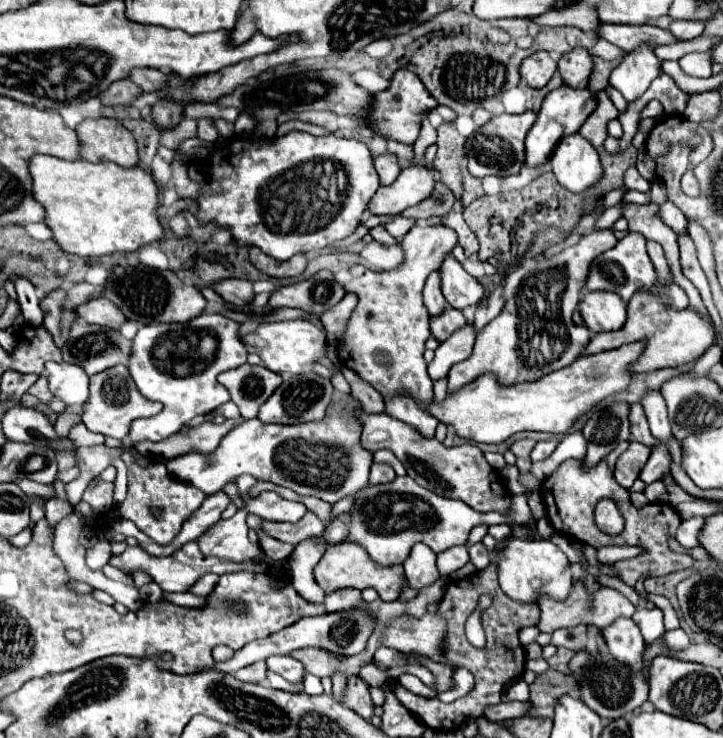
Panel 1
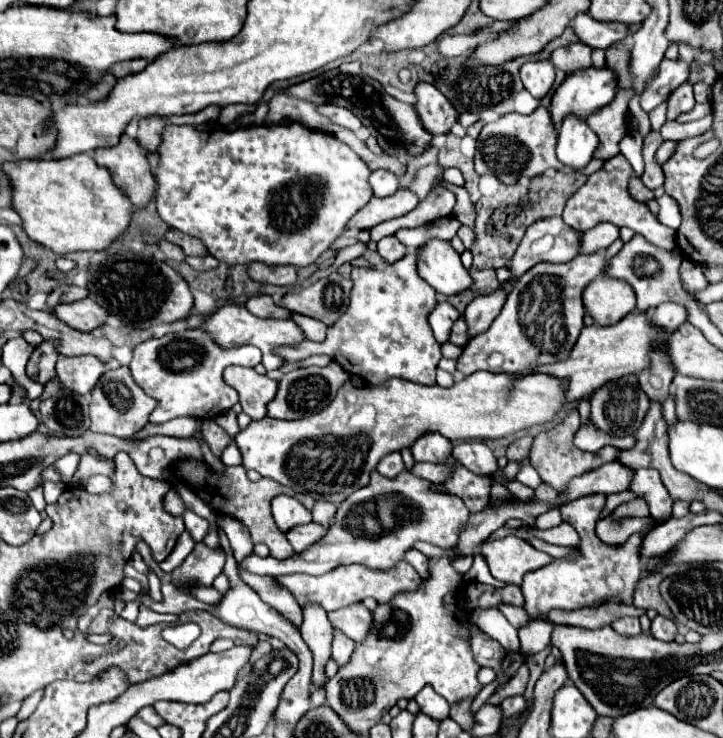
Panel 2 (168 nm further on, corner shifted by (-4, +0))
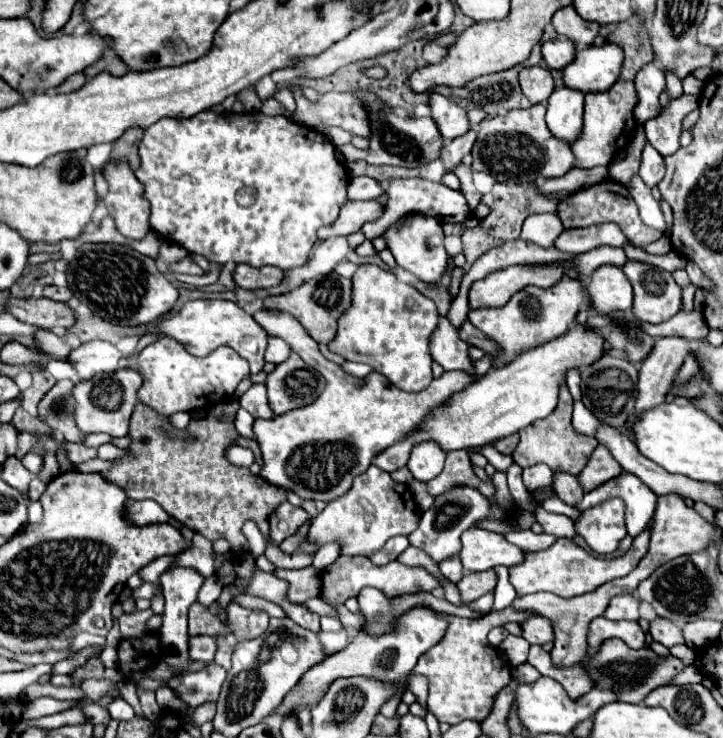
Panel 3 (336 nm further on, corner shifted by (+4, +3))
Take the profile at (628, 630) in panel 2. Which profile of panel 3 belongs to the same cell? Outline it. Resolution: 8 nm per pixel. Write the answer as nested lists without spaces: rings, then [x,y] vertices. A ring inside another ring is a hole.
[[[618,595],[610,601],[608,609],[604,611],[606,619],[626,619],[638,621],[638,599],[634,595]]]

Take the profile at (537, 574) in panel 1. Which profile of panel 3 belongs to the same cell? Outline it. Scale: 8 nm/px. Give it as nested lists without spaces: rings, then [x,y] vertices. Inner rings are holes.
[[[480,527],[462,533],[460,559],[466,571],[488,571],[496,565],[514,567],[524,561],[524,551],[512,545],[504,535]]]

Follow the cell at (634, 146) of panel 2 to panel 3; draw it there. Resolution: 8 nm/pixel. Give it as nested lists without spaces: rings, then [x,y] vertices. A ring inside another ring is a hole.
[[[634,175],[626,187],[628,187],[630,195],[634,197],[634,201],[636,201],[638,209],[640,209],[642,221],[648,227],[654,227],[658,231],[664,231],[664,215],[662,215],[662,211],[658,207],[658,201],[650,193],[650,187],[646,187],[644,181],[638,175]]]

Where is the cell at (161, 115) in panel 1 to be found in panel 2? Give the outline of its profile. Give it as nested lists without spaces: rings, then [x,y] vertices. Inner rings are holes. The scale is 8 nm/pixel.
[[[144,118],[144,120],[140,120],[138,132],[136,132],[138,144],[146,152],[156,152],[164,126],[166,126],[166,120],[160,120],[160,118]]]

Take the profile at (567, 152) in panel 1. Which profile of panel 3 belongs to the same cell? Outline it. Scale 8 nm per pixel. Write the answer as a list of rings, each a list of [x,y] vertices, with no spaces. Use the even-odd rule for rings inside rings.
[[[560,87],[550,95],[546,123],[556,139],[568,145],[580,139],[582,113],[584,113],[582,107],[584,107],[584,95],[574,89]]]

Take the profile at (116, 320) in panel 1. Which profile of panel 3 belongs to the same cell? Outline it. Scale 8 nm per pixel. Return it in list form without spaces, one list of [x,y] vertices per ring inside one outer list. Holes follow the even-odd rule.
[[[46,297],[40,299],[10,299],[8,311],[30,325],[36,325],[40,329],[54,329],[54,327],[66,327],[70,329],[76,323],[74,311],[68,303],[58,303]]]

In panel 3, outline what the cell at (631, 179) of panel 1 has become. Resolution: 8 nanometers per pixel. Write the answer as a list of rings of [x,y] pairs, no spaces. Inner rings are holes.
[[[646,143],[642,149],[642,163],[638,175],[648,187],[656,187],[664,177],[664,157],[650,143]]]

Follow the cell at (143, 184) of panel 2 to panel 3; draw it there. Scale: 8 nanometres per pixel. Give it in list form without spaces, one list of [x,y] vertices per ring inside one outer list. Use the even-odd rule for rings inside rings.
[[[108,161],[102,173],[108,183],[104,203],[116,221],[116,229],[128,239],[142,239],[150,229],[150,205],[144,201],[144,185],[136,181],[128,161]]]

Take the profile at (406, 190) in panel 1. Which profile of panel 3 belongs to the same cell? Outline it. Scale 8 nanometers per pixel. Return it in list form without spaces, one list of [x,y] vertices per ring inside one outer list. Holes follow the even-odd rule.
[[[348,201],[340,209],[338,219],[332,225],[322,227],[318,231],[318,237],[328,239],[334,235],[352,235],[366,221],[376,221],[376,217],[380,217],[380,213],[384,213],[384,205],[380,201]]]

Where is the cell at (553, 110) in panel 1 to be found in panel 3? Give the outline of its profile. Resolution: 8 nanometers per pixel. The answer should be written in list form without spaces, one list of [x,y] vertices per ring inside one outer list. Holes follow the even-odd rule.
[[[612,43],[586,47],[576,53],[576,59],[568,67],[564,67],[562,81],[566,87],[584,95],[608,91],[618,81],[622,59],[622,51]]]

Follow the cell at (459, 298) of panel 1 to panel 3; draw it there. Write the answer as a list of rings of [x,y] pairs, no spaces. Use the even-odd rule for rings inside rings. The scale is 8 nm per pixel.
[[[410,215],[404,221],[400,221],[394,227],[390,227],[384,233],[384,237],[386,237],[388,249],[392,251],[396,263],[400,267],[404,267],[406,271],[414,273],[424,283],[436,283],[436,281],[442,279],[444,271],[448,269],[448,253],[444,249],[442,225],[436,219],[422,217],[422,215]]]

